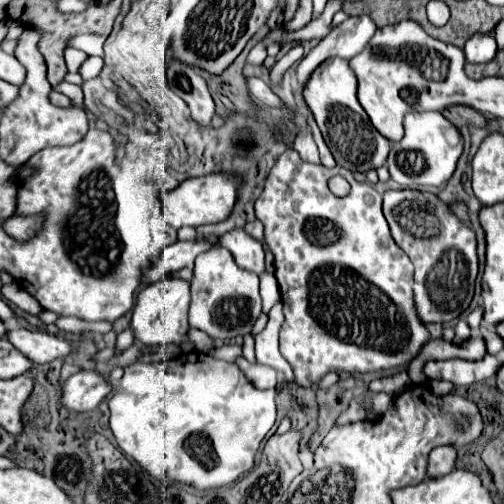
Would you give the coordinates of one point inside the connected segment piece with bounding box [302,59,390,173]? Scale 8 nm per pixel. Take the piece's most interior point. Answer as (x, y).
(351, 138)

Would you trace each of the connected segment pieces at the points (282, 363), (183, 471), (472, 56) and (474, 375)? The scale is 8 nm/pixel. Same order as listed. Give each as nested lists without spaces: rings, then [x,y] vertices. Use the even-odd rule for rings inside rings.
[[[278,301],[270,313],[268,313],[268,323],[266,329],[262,333],[256,335],[256,359],[262,365],[274,367],[276,371],[282,371],[286,375],[286,381],[292,383],[294,381],[294,373],[290,363],[282,357],[280,347],[278,347],[278,331],[280,325],[284,323],[284,315],[282,315],[282,301]]]
[[[190,351],[184,355],[184,363],[180,365],[180,357],[170,359],[170,361],[158,361],[158,363],[132,363],[128,367],[124,367],[124,375],[120,379],[120,391],[116,389],[116,393],[110,397],[108,401],[110,407],[110,429],[116,437],[118,447],[132,457],[144,471],[148,471],[152,477],[160,479],[162,483],[170,485],[172,481],[190,485],[198,491],[204,489],[216,489],[216,487],[224,487],[230,485],[234,481],[240,479],[240,475],[248,473],[254,467],[254,455],[260,447],[260,443],[264,441],[264,437],[270,433],[270,429],[276,423],[276,401],[274,401],[274,391],[272,389],[256,389],[252,383],[248,383],[246,375],[234,365],[234,363],[226,363],[226,361],[218,361],[206,353],[200,351]]]
[[[476,33],[466,41],[464,53],[466,53],[468,63],[490,63],[492,59],[496,59],[498,45],[492,35]]]
[[[486,355],[480,361],[462,361],[462,359],[450,359],[450,361],[430,361],[424,367],[424,375],[428,379],[438,381],[450,381],[456,387],[480,383],[488,377],[496,375],[496,369],[500,367],[498,359],[494,355]]]

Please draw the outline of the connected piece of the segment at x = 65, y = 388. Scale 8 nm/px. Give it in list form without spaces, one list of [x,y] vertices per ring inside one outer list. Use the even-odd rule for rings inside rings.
[[[80,371],[62,383],[60,403],[68,411],[84,413],[98,407],[108,393],[110,385],[106,377],[102,377],[98,371]]]

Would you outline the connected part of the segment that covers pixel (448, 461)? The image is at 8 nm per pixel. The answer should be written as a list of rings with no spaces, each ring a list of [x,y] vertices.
[[[436,447],[432,453],[430,453],[430,459],[428,459],[428,471],[426,471],[426,477],[442,477],[446,473],[450,473],[454,469],[454,461],[456,461],[456,451],[452,447]]]

